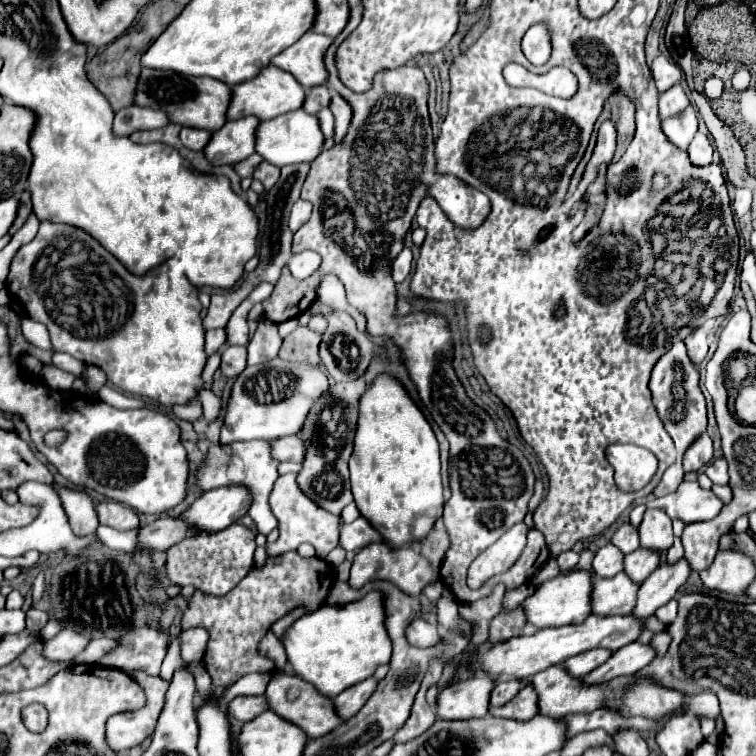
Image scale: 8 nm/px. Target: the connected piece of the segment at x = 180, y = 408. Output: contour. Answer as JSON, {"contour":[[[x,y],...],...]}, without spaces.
{"contour":[[[192,400],[192,402],[186,402],[186,404],[176,404],[176,406],[172,406],[172,412],[174,412],[174,416],[178,416],[182,420],[192,422],[198,416],[202,416],[202,404],[198,400]]]}

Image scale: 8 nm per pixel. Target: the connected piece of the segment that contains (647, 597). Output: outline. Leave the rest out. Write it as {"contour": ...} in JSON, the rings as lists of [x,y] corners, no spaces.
{"contour":[[[684,558],[678,564],[662,564],[658,570],[654,570],[636,594],[636,606],[632,610],[632,616],[636,620],[652,616],[660,606],[676,596],[690,572],[692,570]]]}

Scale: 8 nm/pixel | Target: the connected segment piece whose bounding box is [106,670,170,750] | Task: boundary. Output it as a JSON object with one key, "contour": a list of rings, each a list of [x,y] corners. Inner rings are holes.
{"contour":[[[140,670],[132,676],[138,684],[144,686],[148,702],[140,710],[114,714],[106,722],[106,742],[112,750],[126,750],[136,744],[142,744],[154,732],[156,720],[164,708],[164,696],[170,686],[160,676],[148,676]]]}

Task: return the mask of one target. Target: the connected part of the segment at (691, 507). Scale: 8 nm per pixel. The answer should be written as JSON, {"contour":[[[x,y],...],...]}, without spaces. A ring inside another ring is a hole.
{"contour":[[[682,482],[674,494],[662,498],[648,496],[644,504],[648,508],[662,508],[670,518],[680,518],[686,524],[710,520],[724,506],[712,490],[702,490],[698,482]]]}

